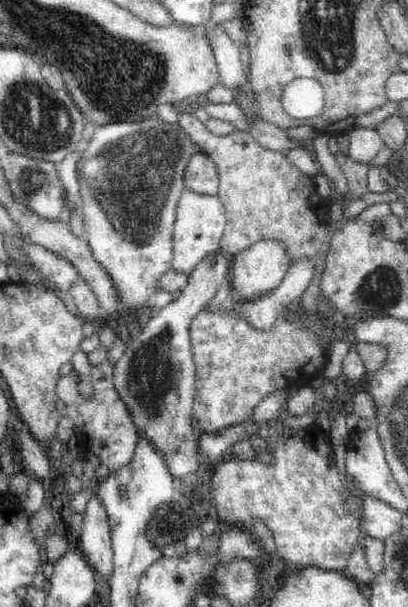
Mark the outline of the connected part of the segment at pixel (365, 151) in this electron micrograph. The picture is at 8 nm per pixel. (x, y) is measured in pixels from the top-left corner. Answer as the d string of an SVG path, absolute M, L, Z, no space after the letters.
M350 126L345 133L349 136L349 156L357 163L371 163L384 145L376 129Z

